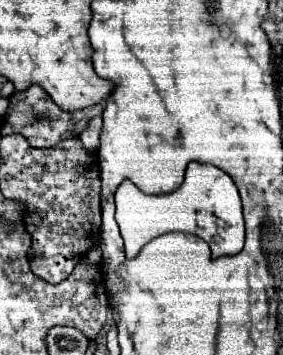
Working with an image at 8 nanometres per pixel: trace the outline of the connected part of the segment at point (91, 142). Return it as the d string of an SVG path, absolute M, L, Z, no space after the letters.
M95 115L95 117L89 121L89 125L87 125L87 127L81 131L81 135L79 135L79 139L83 141L83 145L85 145L85 149L87 149L89 153L95 153L95 151L99 149L101 125L103 125L101 115Z

